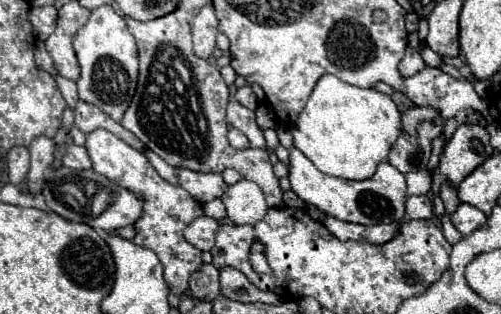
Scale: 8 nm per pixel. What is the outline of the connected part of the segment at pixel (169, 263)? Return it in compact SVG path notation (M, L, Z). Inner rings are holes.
M96 129L92 133L86 135L86 145L88 149L88 155L92 159L92 169L104 177L108 177L110 181L142 195L146 199L144 203L144 215L136 221L136 231L138 235L134 237L134 243L142 245L142 247L148 247L152 249L162 267L164 267L164 279L170 287L170 291L174 295L180 295L180 293L188 293L188 277L192 271L196 271L200 265L202 265L202 251L194 249L190 243L184 241L182 237L182 229L194 221L196 217L204 215L202 211L202 205L198 205L190 193L186 193L182 187L174 187L170 183L166 183L158 173L156 169L150 165L150 161L146 159L146 155L138 153L136 149L132 149L130 145L126 145L124 141L120 141L118 137L114 137L110 131L106 129Z

